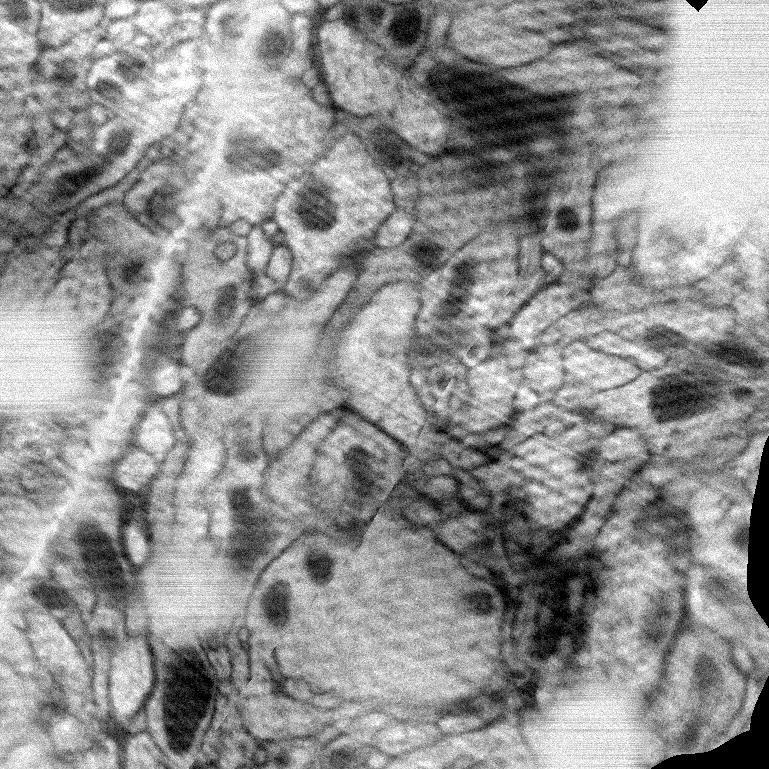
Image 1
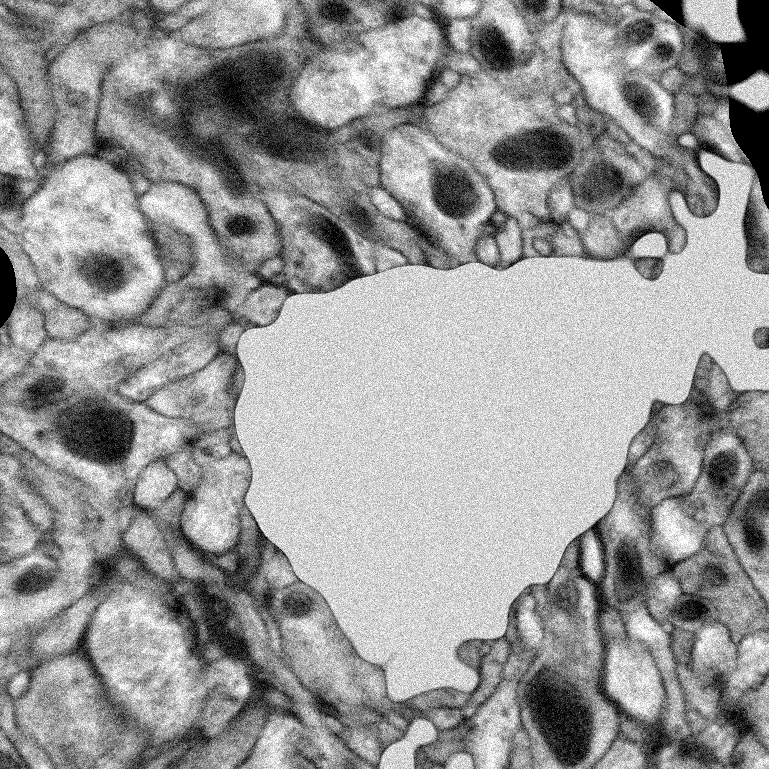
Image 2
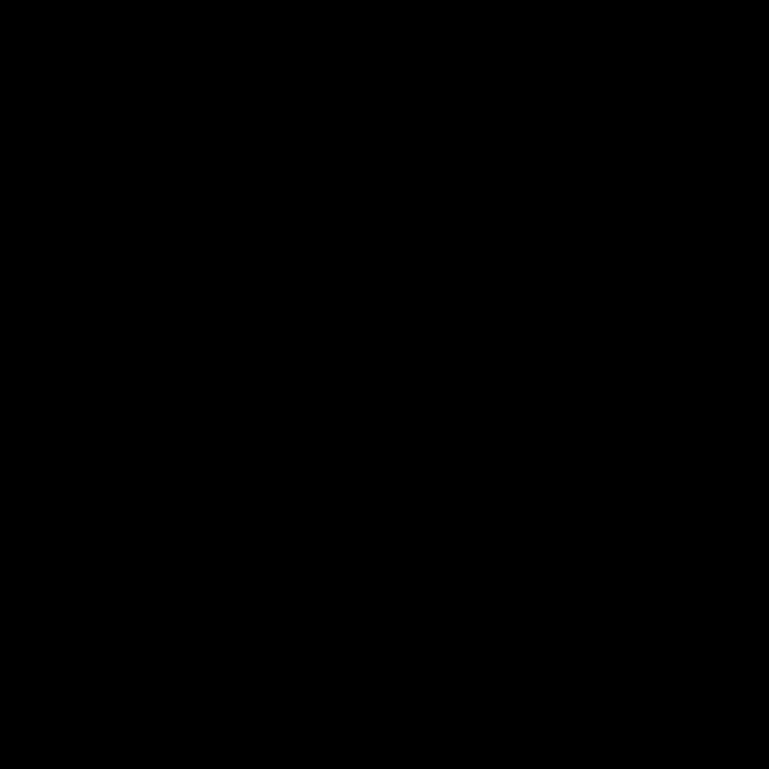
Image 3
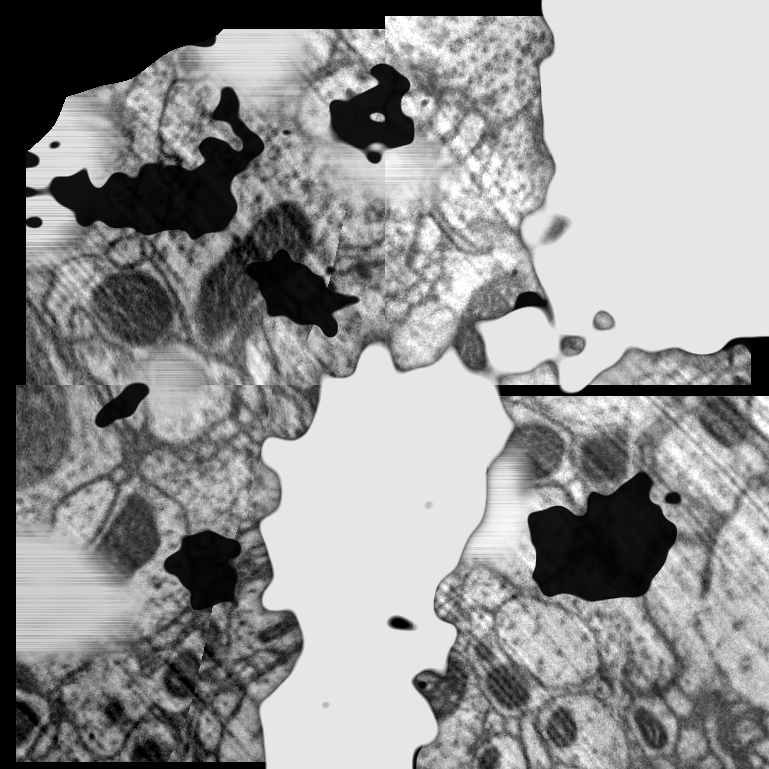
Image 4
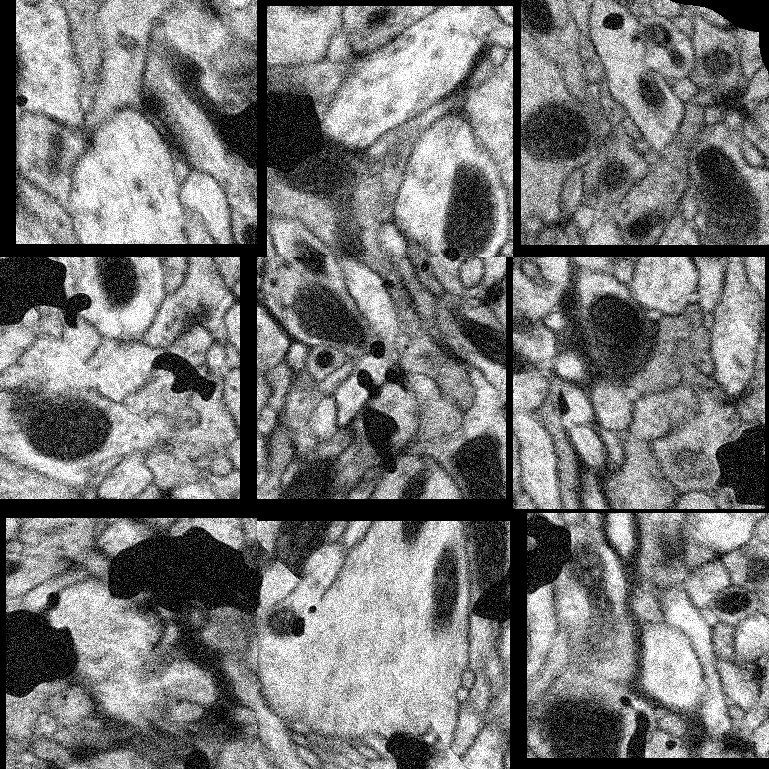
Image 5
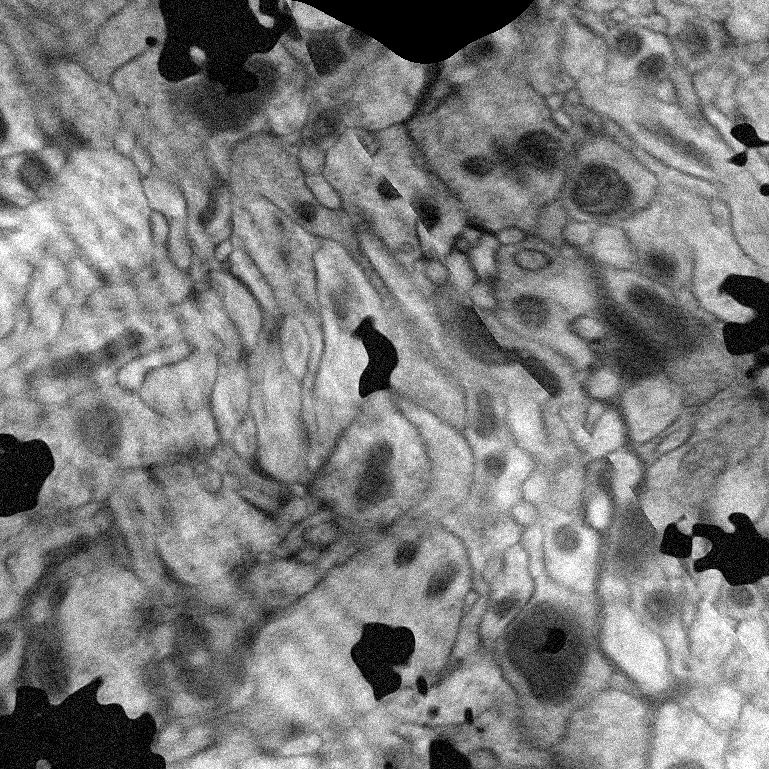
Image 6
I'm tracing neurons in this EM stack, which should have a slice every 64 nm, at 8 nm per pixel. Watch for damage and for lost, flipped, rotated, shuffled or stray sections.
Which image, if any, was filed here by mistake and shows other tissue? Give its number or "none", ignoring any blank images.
4

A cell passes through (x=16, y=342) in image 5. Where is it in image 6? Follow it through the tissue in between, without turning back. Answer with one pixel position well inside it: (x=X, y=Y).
(x=13, y=349)

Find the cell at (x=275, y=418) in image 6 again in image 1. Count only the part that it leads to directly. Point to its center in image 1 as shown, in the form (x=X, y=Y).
(x=495, y=383)

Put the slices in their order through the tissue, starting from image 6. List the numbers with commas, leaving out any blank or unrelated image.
6, 1, 2, 5

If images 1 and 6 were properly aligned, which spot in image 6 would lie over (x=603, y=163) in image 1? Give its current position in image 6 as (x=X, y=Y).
(x=174, y=172)

